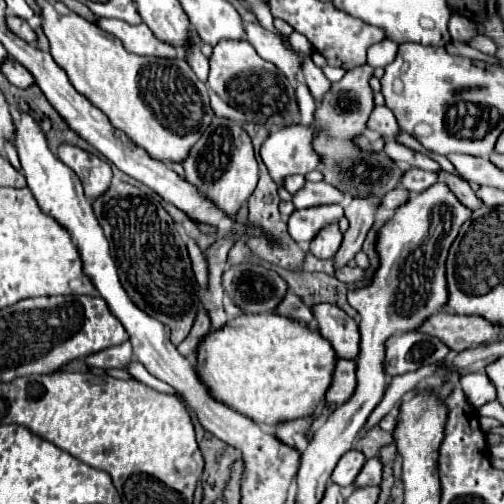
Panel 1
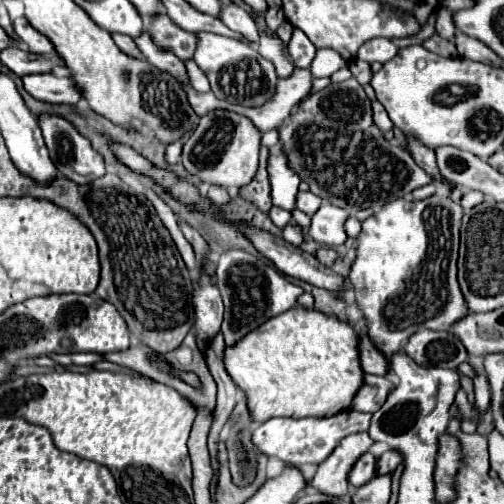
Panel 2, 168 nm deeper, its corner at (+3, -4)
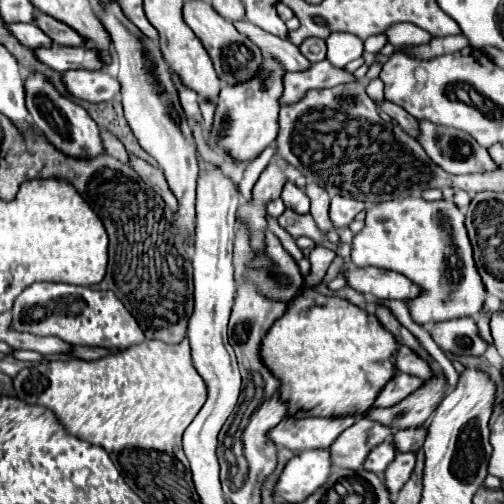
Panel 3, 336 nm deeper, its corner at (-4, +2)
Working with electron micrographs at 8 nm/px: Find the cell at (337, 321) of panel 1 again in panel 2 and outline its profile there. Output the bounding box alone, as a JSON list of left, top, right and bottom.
[359,334,391,376]

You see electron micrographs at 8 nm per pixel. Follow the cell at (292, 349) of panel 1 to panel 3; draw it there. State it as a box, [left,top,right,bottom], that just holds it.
[260,288,398,416]

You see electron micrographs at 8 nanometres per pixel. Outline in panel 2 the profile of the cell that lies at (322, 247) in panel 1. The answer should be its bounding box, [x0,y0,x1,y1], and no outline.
[309,204,349,246]

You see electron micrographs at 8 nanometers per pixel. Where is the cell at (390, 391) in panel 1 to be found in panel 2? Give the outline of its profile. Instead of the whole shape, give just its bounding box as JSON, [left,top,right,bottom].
[311,432,373,496]

